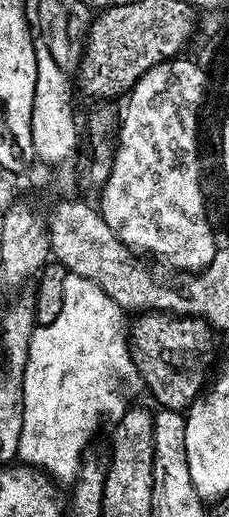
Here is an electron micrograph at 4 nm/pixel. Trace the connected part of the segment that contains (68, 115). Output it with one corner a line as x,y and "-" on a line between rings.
38,40
34,43
36,52
36,92
32,96
32,144
35,155
47,164
59,164
69,159
78,146
80,126
74,123
74,110
70,107
72,78
67,71
56,64
48,44

